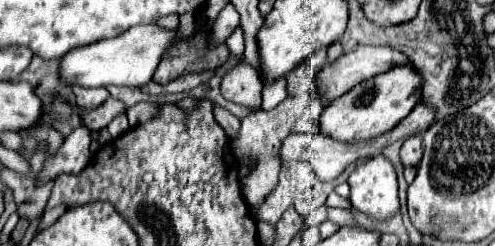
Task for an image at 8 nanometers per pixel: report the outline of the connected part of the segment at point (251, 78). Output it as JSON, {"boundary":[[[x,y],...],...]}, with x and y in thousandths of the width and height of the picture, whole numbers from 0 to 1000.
{"boundary":[[[491,244],[479,252],[455,293],[446,325],[446,382],[467,415],[519,439],[527,382],[527,333],[519,285],[511,285],[511,268],[503,268]]]}

